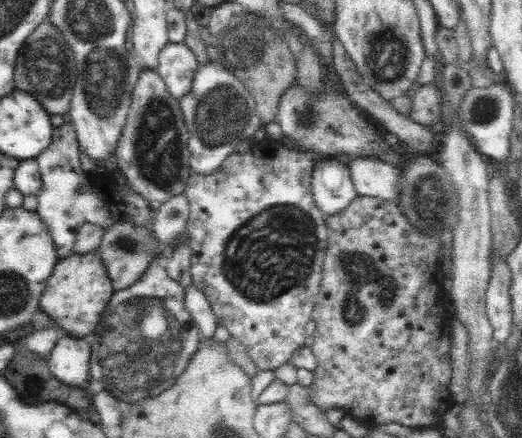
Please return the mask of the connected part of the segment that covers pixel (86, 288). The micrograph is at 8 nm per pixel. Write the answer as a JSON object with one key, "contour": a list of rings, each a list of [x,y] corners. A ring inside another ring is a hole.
{"contour":[[[97,249],[85,254],[74,252],[55,265],[40,296],[40,310],[44,310],[52,322],[67,334],[75,338],[87,338],[100,324],[114,292],[100,252]]]}

